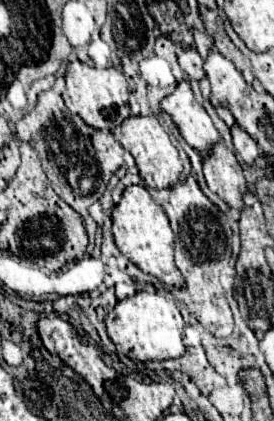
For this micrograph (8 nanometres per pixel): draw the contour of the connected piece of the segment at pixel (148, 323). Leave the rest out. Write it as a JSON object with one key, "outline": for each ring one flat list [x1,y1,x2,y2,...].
{"outline":[[136,292,130,298,120,300,112,312,106,316,106,332,114,342,116,350,126,354,132,360,166,360,180,358,186,348,182,344,182,314,170,296,162,296,158,292]]}

